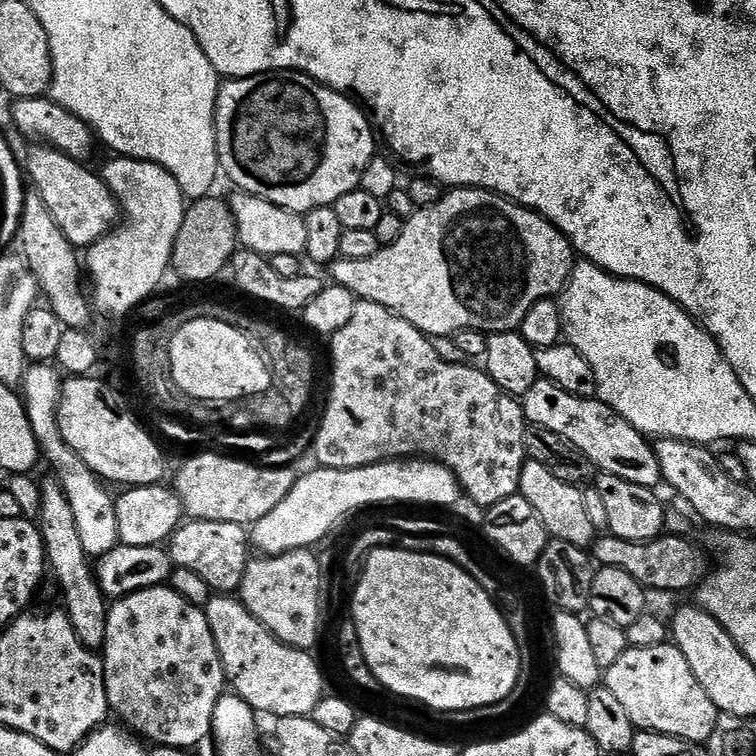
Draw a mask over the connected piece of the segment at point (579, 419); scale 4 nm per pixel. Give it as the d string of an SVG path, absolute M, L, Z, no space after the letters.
M541 378L523 396L522 407L528 424L546 426L546 430L562 434L562 438L578 446L578 450L582 450L582 454L586 454L586 458L590 458L600 472L626 478L626 482L634 482L634 486L646 486L653 490L661 487L664 479L662 466L658 466L658 454L649 437L630 426L626 418L619 416L603 400L574 398L574 394L566 394L566 390L558 390L558 386Z

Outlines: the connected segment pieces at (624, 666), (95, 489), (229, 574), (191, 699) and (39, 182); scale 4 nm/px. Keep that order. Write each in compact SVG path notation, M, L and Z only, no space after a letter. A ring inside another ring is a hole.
M671 642L662 646L650 646L646 650L628 647L626 654L622 654L622 658L618 658L618 662L614 662L614 666L603 673L602 684L622 701L626 714L630 714L630 722L634 722L637 730L661 732L695 744L707 745L721 714L714 702L710 702L706 690L698 686L698 678L694 678L694 670L690 670L690 662L686 662L682 650L678 650Z
M32 362L24 371L18 392L24 402L26 418L30 422L30 430L34 430L34 438L38 442L43 459L48 459L52 466L55 479L60 481L62 490L70 502L70 511L74 514L74 523L78 526L78 534L82 538L82 550L90 558L99 558L110 554L120 544L118 534L118 514L116 502L109 485L78 458L70 446L62 438L62 430L58 430L58 402L60 401L60 389L62 387L62 373L59 367L48 362Z
M189 519L181 523L170 541L170 555L177 569L193 572L204 584L209 584L216 594L232 594L237 591L246 574L250 559L250 532L243 524L234 522L206 522Z
M161 586L119 597L109 607L108 618L102 659L109 709L117 712L137 737L153 740L153 745L162 748L191 750L207 741L212 734L214 706L226 692L226 677L203 607L179 596L172 586Z
M41 146L36 148L26 160L26 176L31 187L41 196L54 222L62 230L69 242L77 250L87 250L94 242L101 240L117 227L122 213L116 202L116 195L108 189L99 175L83 168L76 160L71 160L67 151Z

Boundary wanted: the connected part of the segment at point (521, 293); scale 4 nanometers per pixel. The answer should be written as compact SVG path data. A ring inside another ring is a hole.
M453 188L445 191L443 198L434 206L417 208L415 214L409 220L404 221L404 229L398 242L383 245L378 250L378 254L374 254L374 258L365 258L363 262L342 259L333 262L330 266L330 272L332 272L330 280L331 283L350 290L355 294L357 301L369 300L378 302L378 306L386 306L394 314L406 318L406 322L413 324L419 332L423 332L429 338L434 336L455 337L456 333L462 330L474 330L485 334L517 331L522 318L526 318L526 314L530 314L530 306L534 306L534 302L559 297L570 278L573 263L574 249L571 242L540 213L533 212L530 208L523 208L521 204L515 204L513 200L507 200L506 197L498 196L494 192L488 192L485 188Z

